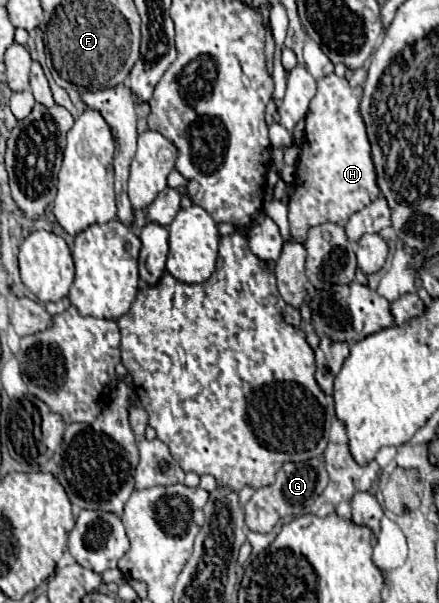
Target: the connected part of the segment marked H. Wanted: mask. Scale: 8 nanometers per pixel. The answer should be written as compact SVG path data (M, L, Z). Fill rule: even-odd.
M335 73L317 83L317 95L309 105L311 115L305 123L305 141L297 161L295 193L289 201L291 235L301 245L311 227L323 223L345 225L353 213L379 197L365 123L359 115L359 97L361 89L351 89L347 79Z

